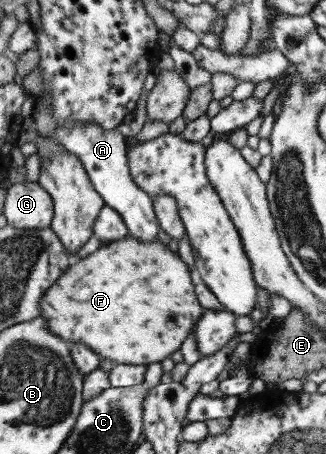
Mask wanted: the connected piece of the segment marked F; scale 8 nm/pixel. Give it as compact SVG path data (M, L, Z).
M132 235L124 240L116 241L104 245L99 251L92 253L89 257L82 259L80 262L71 264L67 273L42 297L42 317L48 323L48 329L52 333L56 333L58 337L62 337L67 343L84 343L88 345L91 351L94 351L101 359L110 360L114 365L140 365L149 366L156 362L164 362L172 353L178 351L182 347L182 343L192 334L194 327L200 321L205 308L200 303L198 295L196 295L195 284L191 277L190 265L182 260L179 255L174 255L166 245L162 243L147 243L135 239Z

